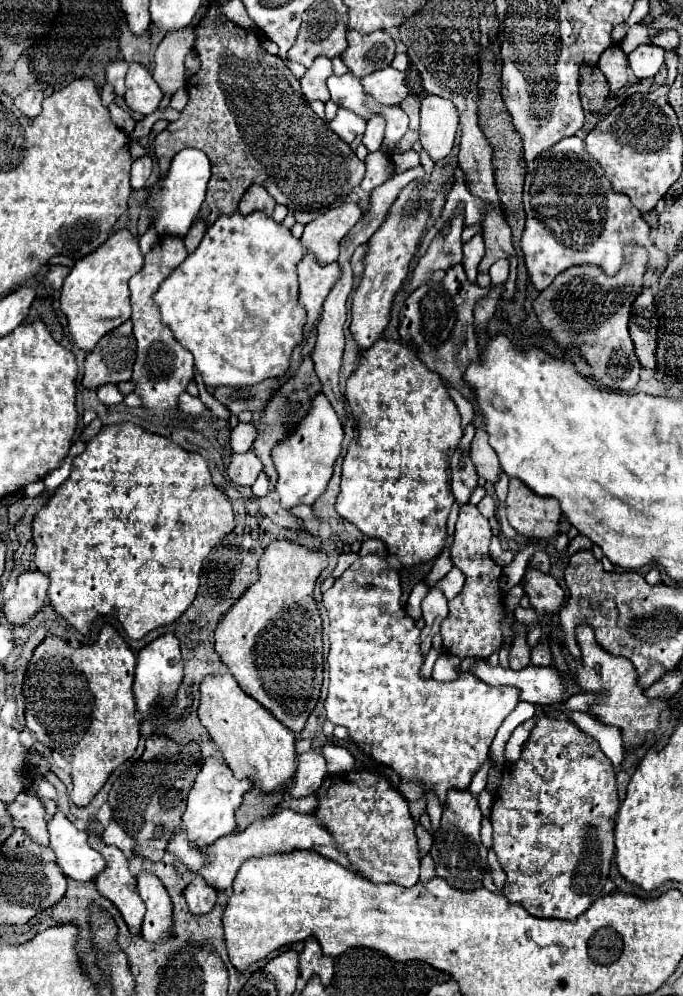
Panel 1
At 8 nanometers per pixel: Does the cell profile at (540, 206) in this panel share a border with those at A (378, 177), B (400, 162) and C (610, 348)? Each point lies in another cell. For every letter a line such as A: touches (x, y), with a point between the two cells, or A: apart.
A: apart
B: apart
C: touches (602, 268)

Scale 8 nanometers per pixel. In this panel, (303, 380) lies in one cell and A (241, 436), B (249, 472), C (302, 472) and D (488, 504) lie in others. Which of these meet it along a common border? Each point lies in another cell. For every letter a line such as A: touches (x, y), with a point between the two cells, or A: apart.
A: touches (255, 436)
B: touches (258, 458)
C: touches (287, 438)
D: apart

